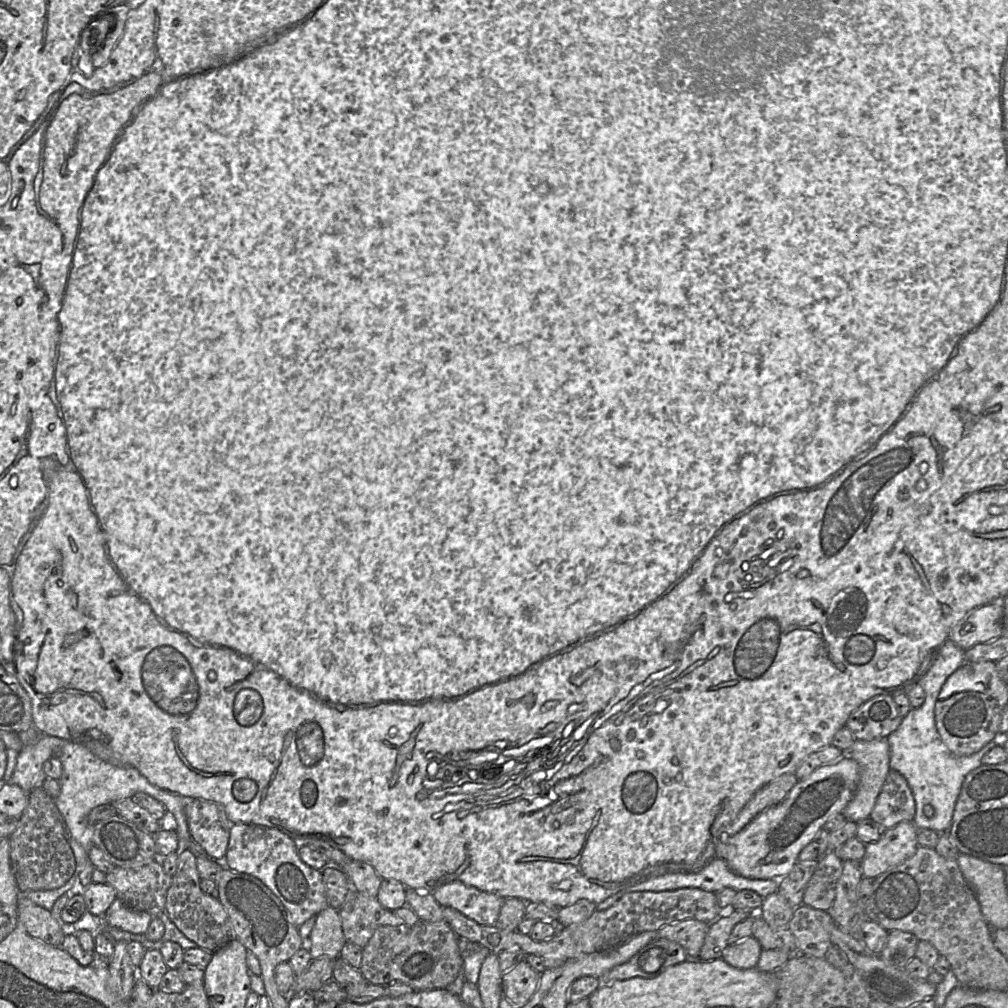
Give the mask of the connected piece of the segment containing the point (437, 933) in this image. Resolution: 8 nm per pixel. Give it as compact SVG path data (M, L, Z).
M418 920L413 926L379 927L362 950L359 968L368 983L387 986L393 982L409 985L415 991L445 989L463 970L460 938L446 921Z

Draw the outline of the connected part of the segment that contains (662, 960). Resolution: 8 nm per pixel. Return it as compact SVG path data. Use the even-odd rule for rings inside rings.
M655 939L629 961L607 971L599 981L602 985L634 977L652 979L667 968L689 960L686 950L676 942Z

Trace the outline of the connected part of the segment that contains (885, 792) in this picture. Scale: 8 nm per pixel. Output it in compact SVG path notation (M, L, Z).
M890 770L869 817L888 829L914 816L915 800L905 777Z

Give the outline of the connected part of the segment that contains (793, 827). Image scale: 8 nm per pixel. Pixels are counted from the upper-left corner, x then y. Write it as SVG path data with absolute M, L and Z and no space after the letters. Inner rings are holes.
M843 755L833 763L816 768L807 778L798 780L782 801L757 815L743 831L734 836L735 855L725 862L738 875L750 879L772 879L780 882L790 873L798 861L801 850L809 844L824 824L838 813L842 813L853 798L858 786L860 768L848 755Z

